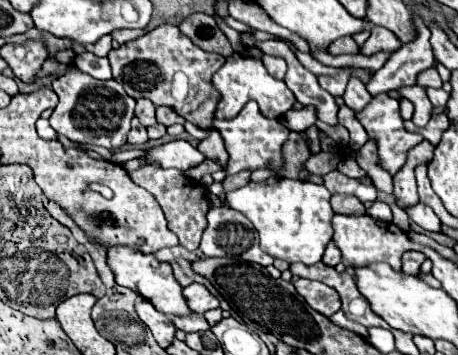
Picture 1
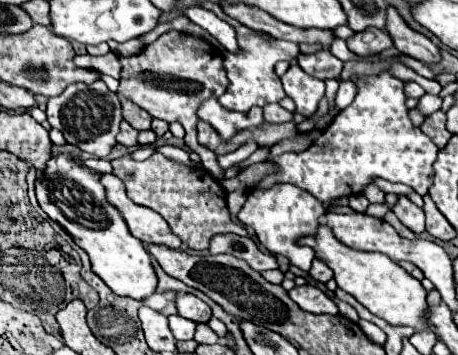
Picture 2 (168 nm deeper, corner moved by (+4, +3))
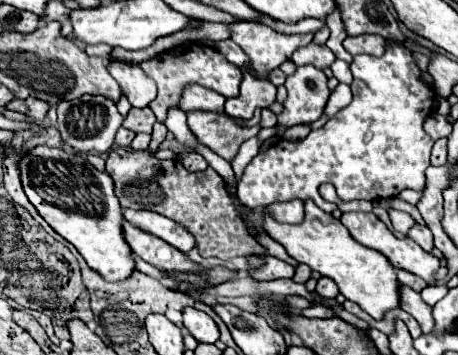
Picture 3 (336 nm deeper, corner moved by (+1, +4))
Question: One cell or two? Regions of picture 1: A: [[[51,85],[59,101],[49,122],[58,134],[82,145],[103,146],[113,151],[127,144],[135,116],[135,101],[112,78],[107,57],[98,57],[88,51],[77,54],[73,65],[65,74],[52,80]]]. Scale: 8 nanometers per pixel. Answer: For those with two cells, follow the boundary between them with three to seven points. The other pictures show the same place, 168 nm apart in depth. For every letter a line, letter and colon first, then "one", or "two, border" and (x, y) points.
A: two, border (73, 65), (98, 79), (112, 78)

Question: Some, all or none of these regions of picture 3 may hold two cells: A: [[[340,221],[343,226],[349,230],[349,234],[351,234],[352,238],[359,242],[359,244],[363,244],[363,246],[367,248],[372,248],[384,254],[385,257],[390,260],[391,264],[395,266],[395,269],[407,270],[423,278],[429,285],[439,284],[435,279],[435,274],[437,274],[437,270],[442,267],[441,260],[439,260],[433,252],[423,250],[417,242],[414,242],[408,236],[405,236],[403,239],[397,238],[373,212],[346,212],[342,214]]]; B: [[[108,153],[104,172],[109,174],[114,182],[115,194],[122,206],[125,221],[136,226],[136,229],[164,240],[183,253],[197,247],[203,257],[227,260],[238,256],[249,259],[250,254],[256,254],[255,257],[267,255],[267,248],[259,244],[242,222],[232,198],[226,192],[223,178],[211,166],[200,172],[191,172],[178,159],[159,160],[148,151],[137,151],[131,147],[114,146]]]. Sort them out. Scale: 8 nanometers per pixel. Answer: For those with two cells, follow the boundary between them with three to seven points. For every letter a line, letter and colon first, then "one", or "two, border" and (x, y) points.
A: one
B: two, border (123, 210), (125, 208), (149, 209), (166, 215), (186, 229), (193, 237), (195, 246)

